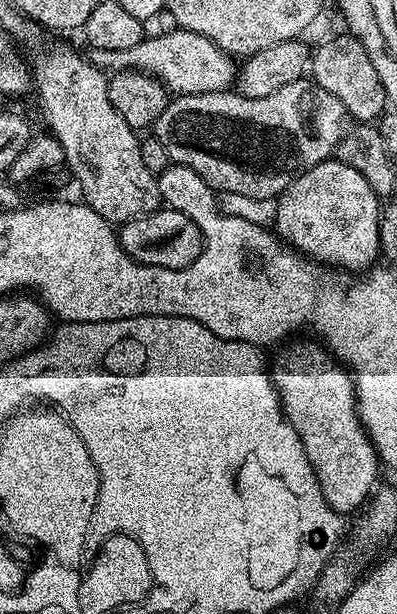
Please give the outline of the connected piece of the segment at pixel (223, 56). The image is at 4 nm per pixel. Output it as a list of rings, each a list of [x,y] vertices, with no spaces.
[[[178,27],[172,31],[158,31],[156,35],[157,37],[153,37],[153,34],[146,35],[145,39],[131,46],[131,50],[122,52],[92,49],[87,58],[106,74],[126,70],[145,72],[151,77],[156,77],[170,93],[177,96],[224,92],[234,83],[239,71],[238,65],[233,65],[232,58],[228,56],[230,53],[215,46],[211,38]]]

